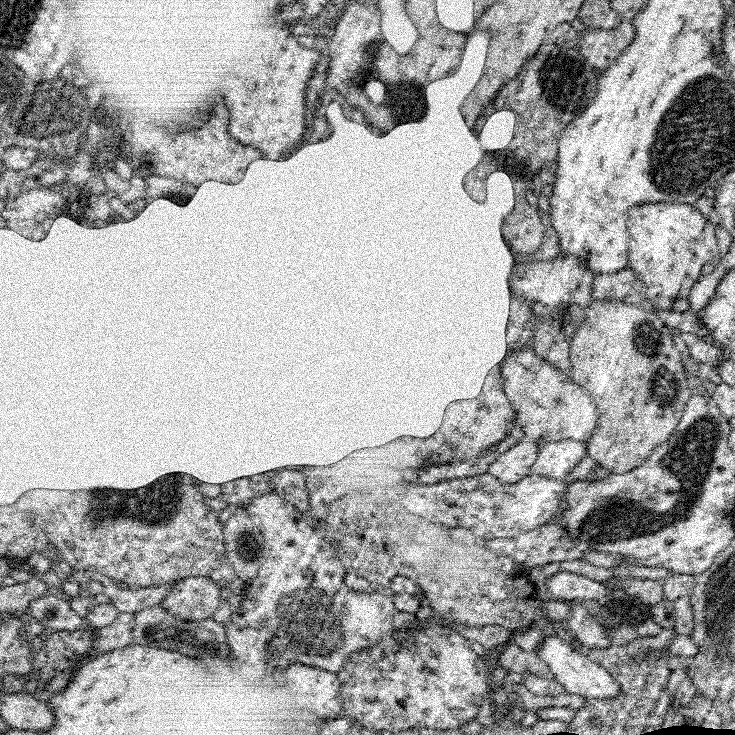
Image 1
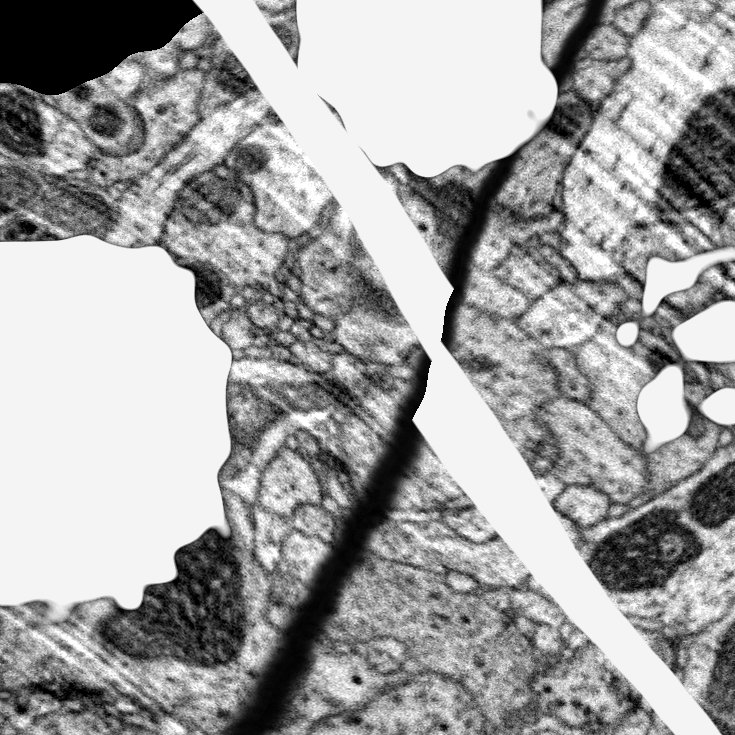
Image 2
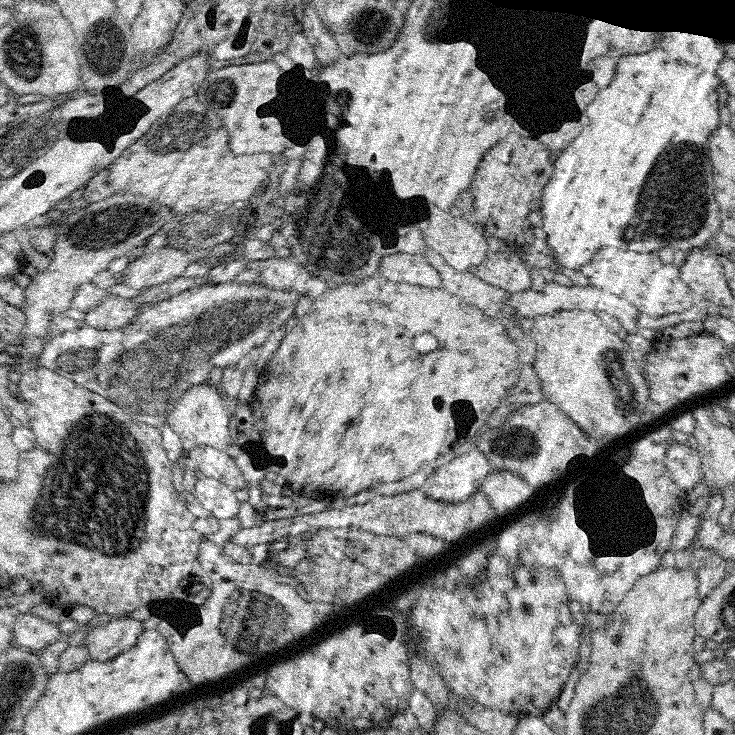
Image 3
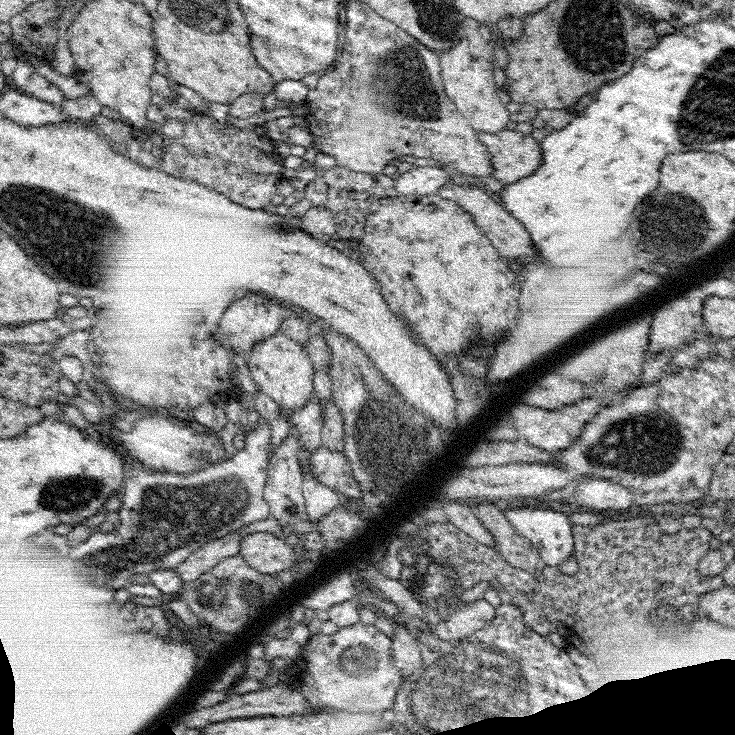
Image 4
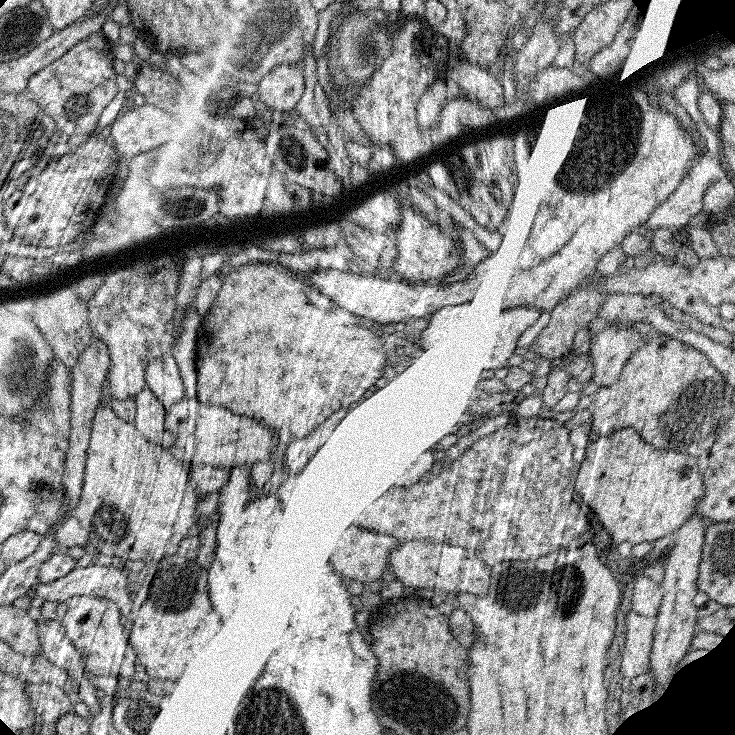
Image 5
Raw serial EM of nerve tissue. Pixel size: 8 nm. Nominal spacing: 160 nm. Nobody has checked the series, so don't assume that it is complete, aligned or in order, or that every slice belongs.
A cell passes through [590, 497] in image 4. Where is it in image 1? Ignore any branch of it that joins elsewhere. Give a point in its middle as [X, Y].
[567, 586]

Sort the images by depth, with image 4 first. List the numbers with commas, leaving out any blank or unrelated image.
4, 5, 1, 2, 3

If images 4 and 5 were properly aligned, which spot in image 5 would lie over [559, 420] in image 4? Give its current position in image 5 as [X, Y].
[72, 332]

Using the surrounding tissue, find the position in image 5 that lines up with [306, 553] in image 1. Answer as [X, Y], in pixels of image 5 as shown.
[239, 195]

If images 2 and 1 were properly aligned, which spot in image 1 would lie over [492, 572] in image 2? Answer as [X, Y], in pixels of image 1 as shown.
[513, 523]

